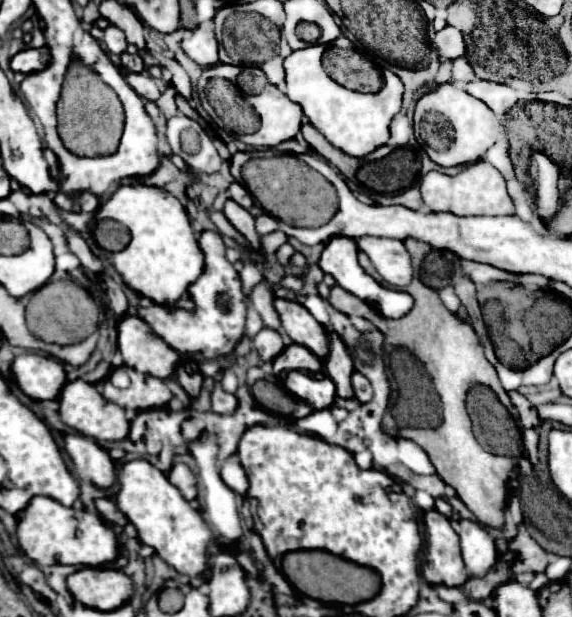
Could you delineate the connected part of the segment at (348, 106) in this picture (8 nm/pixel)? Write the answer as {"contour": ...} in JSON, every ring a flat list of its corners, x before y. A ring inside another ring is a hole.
{"contour":[[310,45,298,51,292,51,286,61,284,61,284,69,286,69,286,95,298,103,304,109,304,115,310,119,310,123,338,149,342,149,344,153,352,155,352,157,364,157,368,153,372,153,374,149,382,147,388,143,390,139,390,121,392,117,400,111,402,107,402,95,404,95,404,85,398,79,398,75,394,75,391,70,383,68,384,85,378,93,358,93,358,91,350,91,344,89,342,85,338,85,336,81,332,81,326,71,322,69,322,53,324,53,324,45]]}

